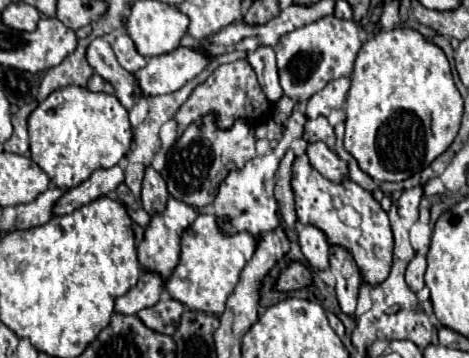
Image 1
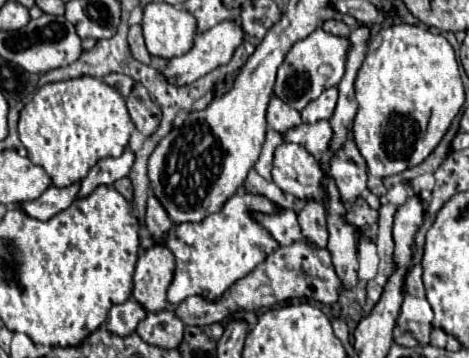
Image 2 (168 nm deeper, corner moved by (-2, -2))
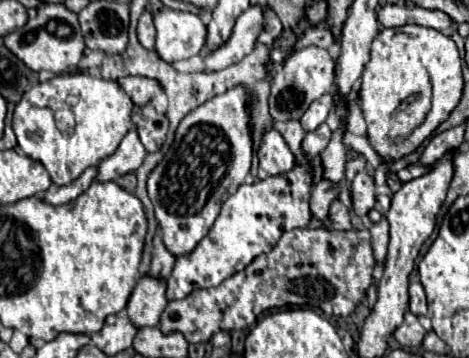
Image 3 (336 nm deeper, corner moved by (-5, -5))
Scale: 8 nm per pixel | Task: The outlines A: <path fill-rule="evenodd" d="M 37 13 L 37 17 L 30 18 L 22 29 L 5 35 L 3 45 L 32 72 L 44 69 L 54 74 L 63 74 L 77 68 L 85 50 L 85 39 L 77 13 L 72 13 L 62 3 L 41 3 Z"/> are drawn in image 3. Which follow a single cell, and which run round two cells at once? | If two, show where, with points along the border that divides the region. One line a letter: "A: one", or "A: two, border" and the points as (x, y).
A: one

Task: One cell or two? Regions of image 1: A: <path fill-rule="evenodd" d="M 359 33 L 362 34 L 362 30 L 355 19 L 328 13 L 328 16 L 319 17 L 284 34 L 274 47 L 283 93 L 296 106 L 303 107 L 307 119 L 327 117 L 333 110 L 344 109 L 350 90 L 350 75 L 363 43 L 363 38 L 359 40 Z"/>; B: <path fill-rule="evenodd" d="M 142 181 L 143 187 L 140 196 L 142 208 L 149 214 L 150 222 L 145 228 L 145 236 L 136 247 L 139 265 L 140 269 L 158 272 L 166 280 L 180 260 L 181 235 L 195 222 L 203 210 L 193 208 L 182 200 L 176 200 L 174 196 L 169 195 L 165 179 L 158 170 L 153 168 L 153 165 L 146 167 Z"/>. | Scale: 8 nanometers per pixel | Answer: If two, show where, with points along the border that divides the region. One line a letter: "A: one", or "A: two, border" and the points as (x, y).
A: two, border (349, 77), (342, 76), (331, 79), (302, 106)
B: two, border (169, 195), (162, 210), (150, 217)

